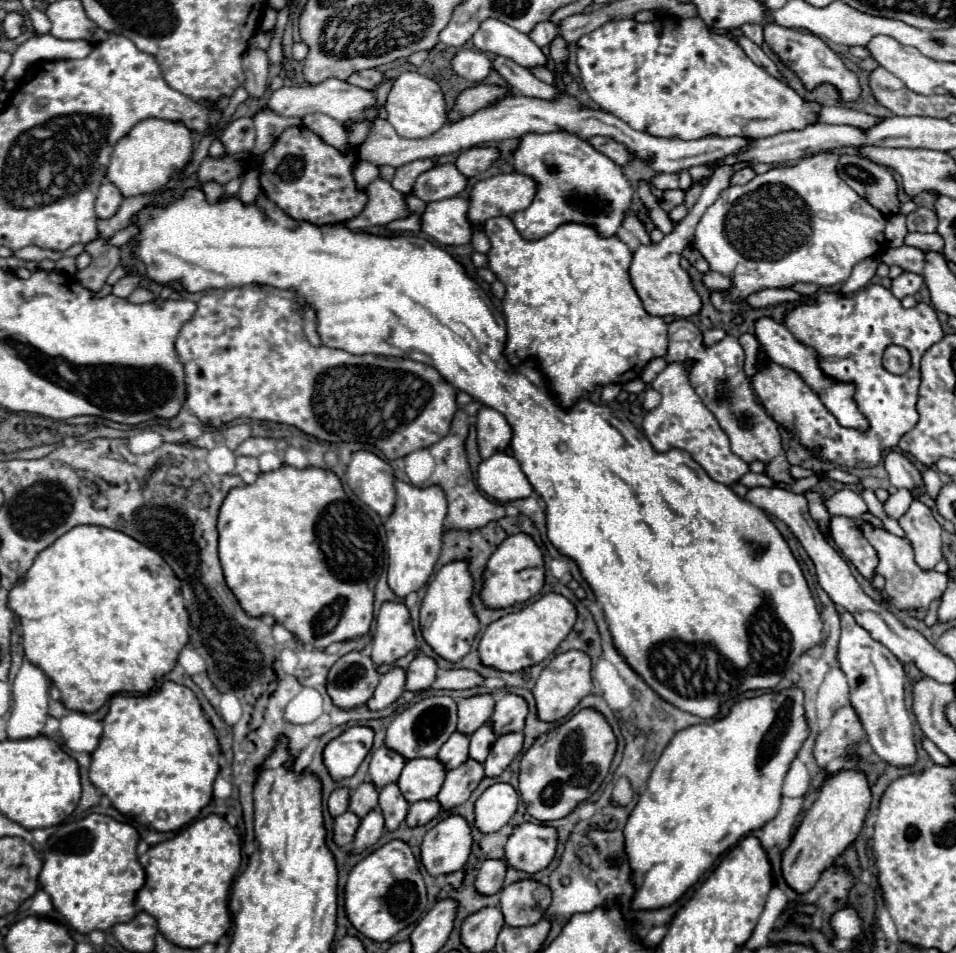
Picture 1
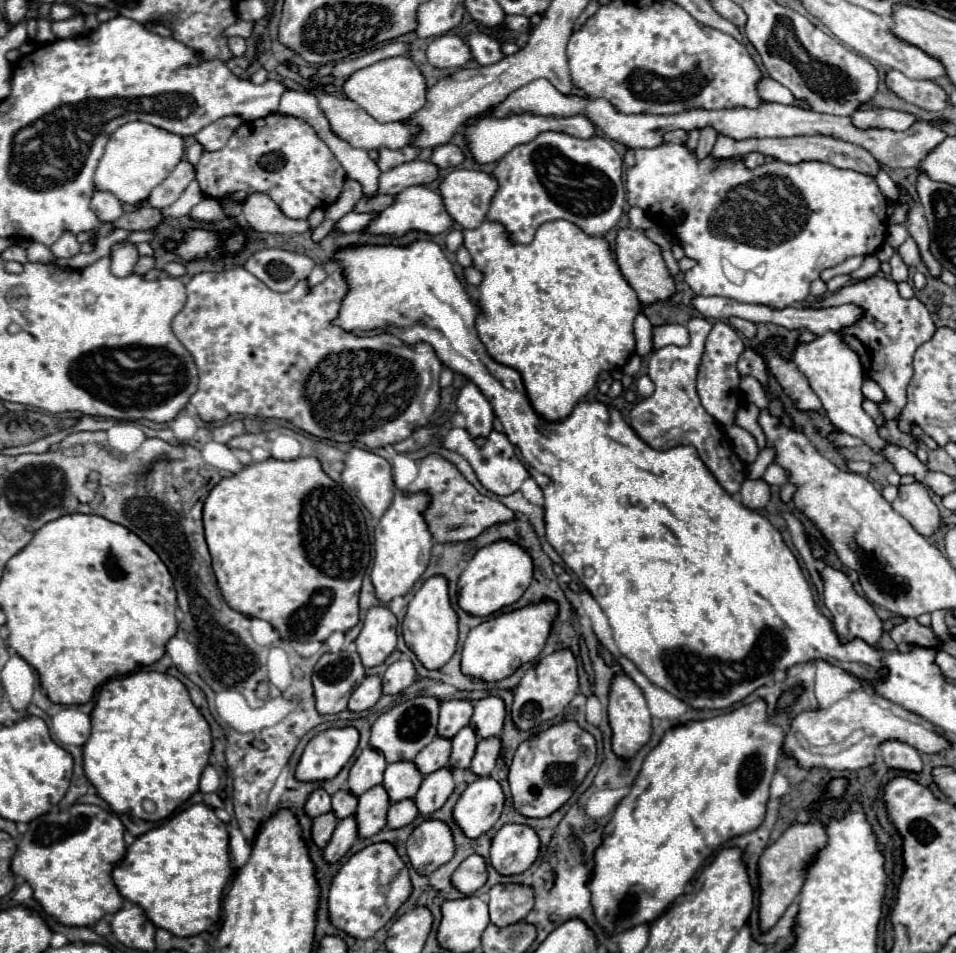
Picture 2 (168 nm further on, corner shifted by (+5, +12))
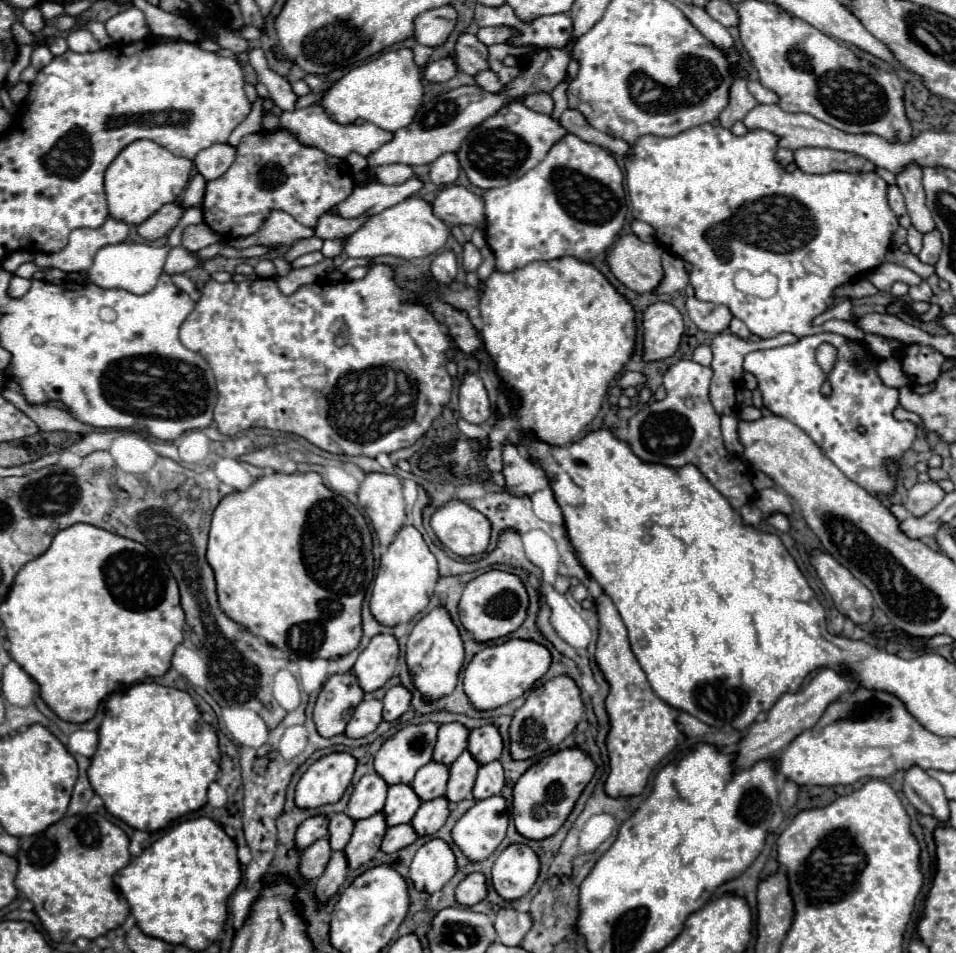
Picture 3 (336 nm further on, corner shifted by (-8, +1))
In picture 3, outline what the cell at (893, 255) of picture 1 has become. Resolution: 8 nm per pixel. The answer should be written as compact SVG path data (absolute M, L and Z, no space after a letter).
M930 231L928 235L924 235L924 247L922 247L918 259L922 263L934 265L938 255L940 255L940 233L938 231Z

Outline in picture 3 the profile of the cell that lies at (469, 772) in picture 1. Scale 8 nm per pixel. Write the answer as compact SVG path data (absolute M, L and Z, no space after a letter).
M436 797L432 801L424 801L412 819L412 827L418 835L434 835L448 819L450 803L446 797Z

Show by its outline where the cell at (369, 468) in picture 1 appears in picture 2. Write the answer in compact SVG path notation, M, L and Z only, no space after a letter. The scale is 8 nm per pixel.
M351 448L343 470L343 484L357 492L357 498L375 520L383 516L395 494L391 464L361 448Z

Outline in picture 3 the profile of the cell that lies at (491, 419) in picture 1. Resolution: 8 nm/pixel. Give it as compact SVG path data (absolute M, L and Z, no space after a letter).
M474 373L466 375L460 385L460 415L474 425L486 425L494 417L486 387Z

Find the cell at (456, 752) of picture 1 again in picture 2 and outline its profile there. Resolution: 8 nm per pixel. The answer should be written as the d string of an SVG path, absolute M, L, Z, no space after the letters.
M437 736L431 744L427 744L417 756L415 756L415 768L427 776L431 772L437 772L439 768L445 768L449 764L451 756L451 740Z

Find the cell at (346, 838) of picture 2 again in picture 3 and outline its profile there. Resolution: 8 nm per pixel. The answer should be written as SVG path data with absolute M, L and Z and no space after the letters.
M334 851L326 871L316 881L316 891L314 893L316 893L320 903L324 903L328 897L332 897L340 889L340 885L346 881L348 869L350 867L348 867L348 859L346 859L344 851Z

